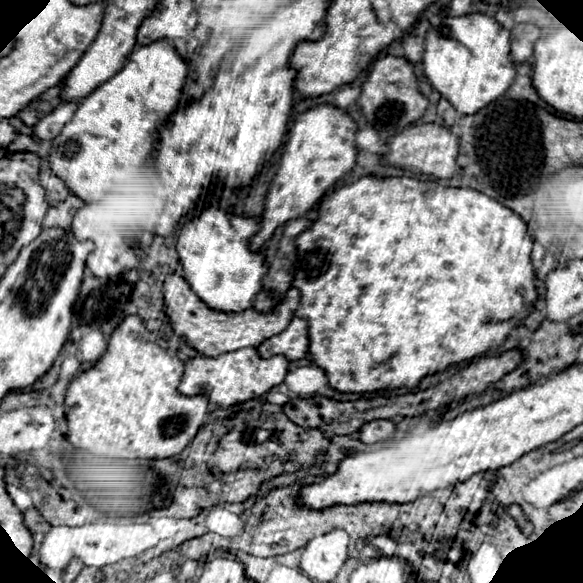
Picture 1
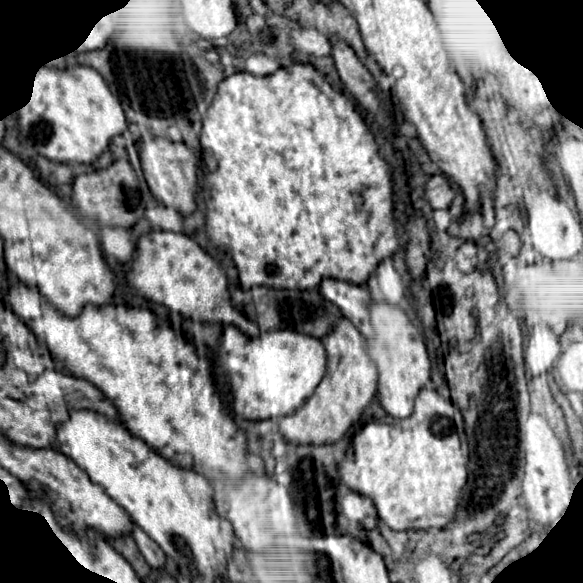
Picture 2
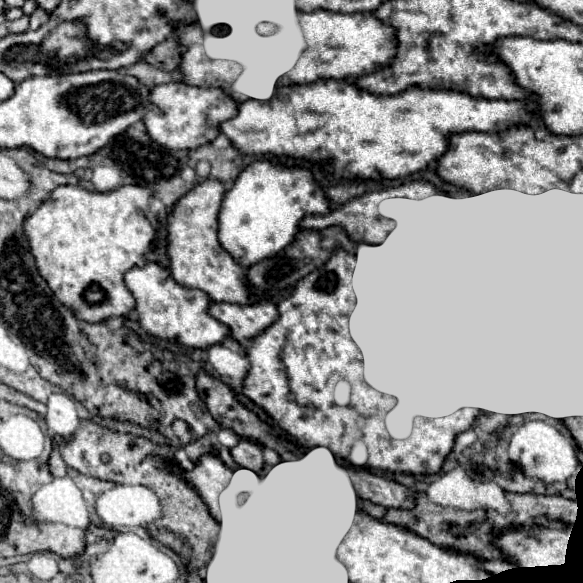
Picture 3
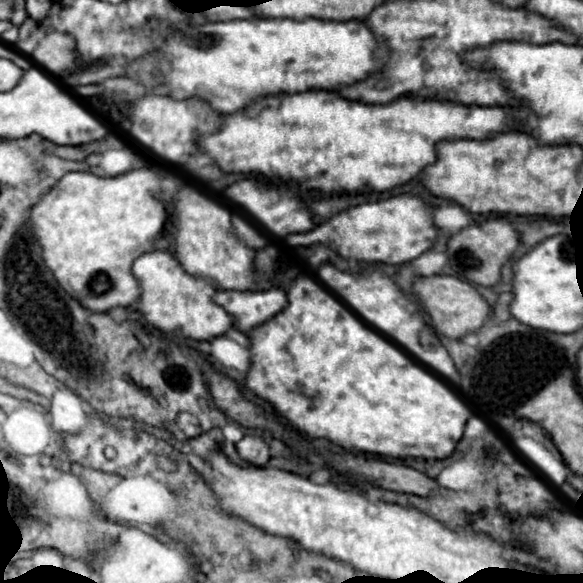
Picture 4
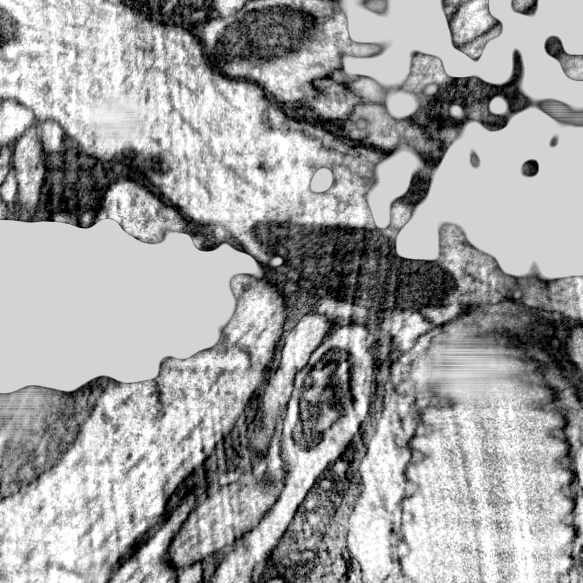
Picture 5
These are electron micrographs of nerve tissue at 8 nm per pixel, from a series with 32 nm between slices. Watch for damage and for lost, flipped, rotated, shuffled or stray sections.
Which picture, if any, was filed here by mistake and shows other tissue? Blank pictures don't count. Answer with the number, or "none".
5

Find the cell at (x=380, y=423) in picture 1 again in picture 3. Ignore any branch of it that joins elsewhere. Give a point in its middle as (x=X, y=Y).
(x=249, y=455)

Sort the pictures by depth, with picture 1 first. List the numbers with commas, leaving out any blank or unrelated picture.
1, 3, 4, 2

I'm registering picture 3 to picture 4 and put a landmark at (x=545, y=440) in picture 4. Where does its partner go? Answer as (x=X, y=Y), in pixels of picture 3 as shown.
(x=557, y=425)

